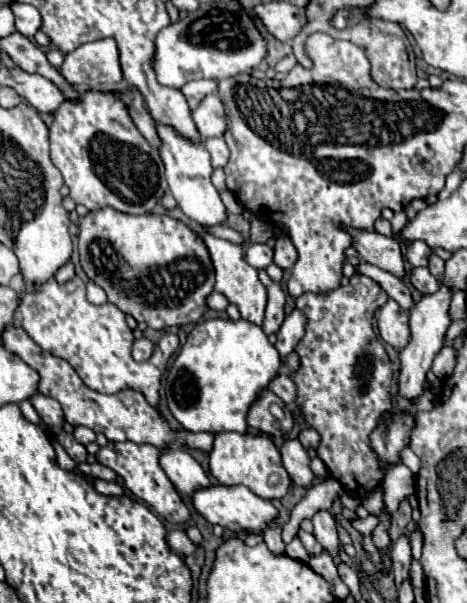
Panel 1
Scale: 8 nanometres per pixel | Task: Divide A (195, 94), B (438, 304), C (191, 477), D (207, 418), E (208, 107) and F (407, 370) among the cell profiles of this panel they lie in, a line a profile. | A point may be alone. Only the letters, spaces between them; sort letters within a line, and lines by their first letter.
A
B F
C
D
E

